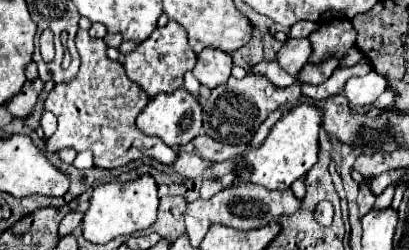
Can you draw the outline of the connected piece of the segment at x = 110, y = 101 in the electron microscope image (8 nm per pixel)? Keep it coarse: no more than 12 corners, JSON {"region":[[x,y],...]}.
{"region":[[78,31],[78,77],[54,85],[50,153],[90,149],[114,169],[176,151],[136,129],[150,99]]}

